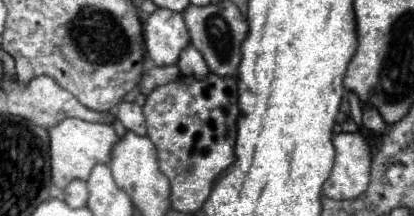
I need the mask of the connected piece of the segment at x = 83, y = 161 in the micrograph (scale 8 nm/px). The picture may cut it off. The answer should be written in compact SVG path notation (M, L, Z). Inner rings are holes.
M63 118L57 126L49 130L51 140L51 180L55 186L65 188L71 180L87 180L95 164L107 164L111 158L111 148L119 140L113 126L105 122L85 122L79 118Z

